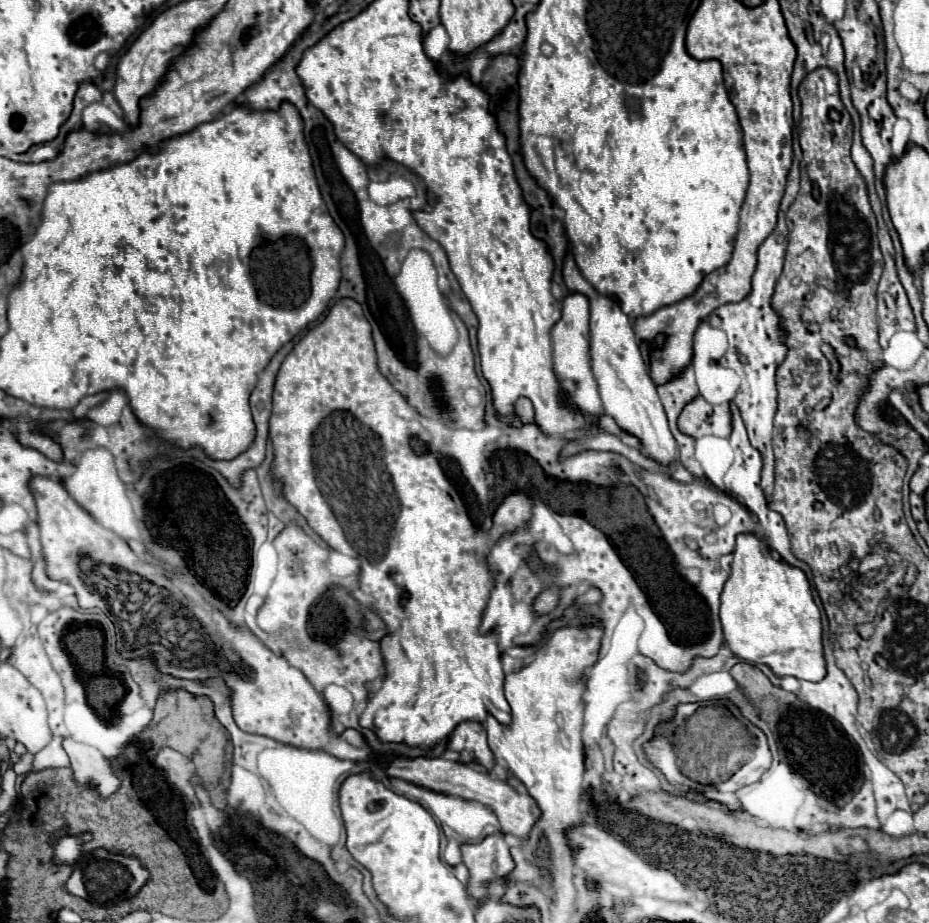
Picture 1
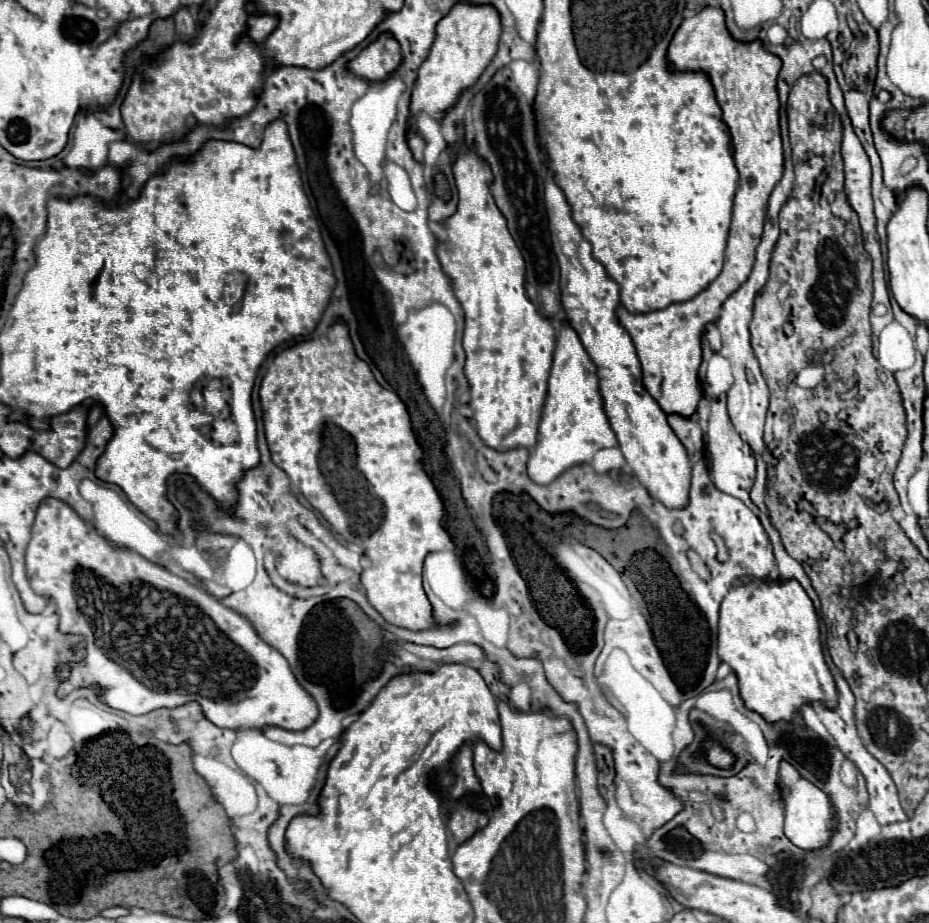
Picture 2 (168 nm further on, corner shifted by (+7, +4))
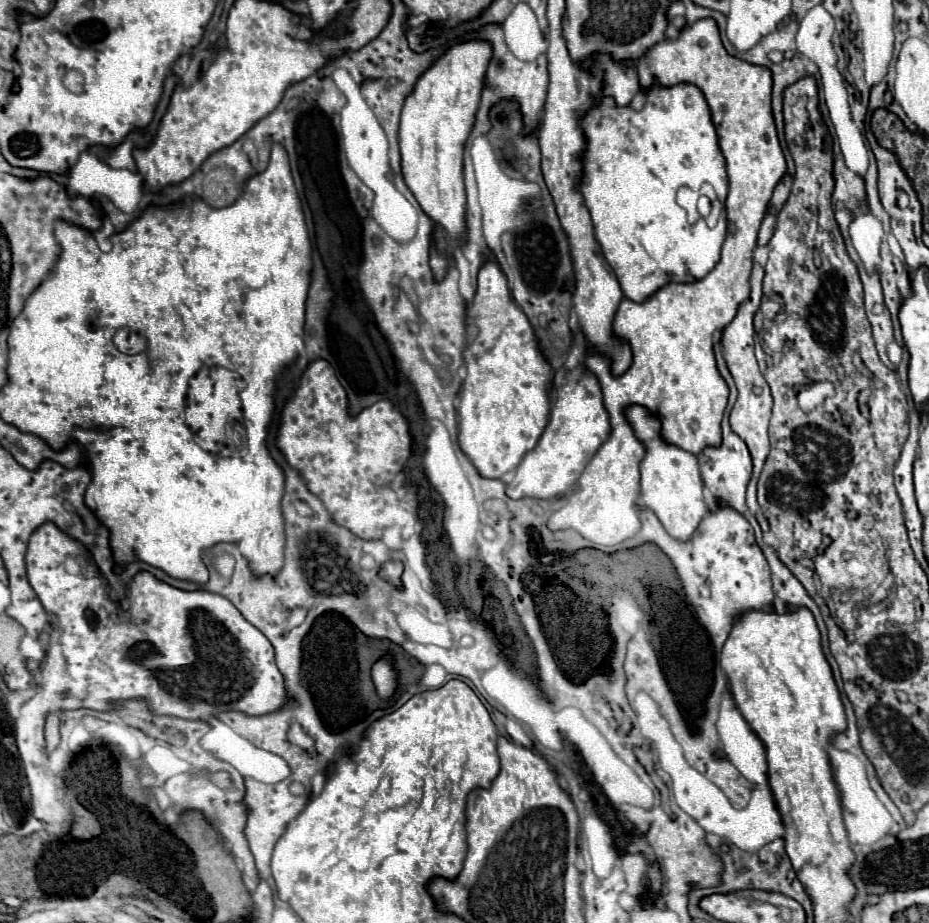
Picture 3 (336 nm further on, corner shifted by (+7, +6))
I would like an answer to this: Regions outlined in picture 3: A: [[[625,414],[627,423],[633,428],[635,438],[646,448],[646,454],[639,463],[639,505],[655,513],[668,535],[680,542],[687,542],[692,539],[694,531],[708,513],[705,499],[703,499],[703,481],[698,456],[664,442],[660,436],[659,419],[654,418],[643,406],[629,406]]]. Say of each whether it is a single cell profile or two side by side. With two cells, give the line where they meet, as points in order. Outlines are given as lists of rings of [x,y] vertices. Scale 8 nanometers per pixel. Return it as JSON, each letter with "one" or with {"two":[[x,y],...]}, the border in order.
{"A":"one"}

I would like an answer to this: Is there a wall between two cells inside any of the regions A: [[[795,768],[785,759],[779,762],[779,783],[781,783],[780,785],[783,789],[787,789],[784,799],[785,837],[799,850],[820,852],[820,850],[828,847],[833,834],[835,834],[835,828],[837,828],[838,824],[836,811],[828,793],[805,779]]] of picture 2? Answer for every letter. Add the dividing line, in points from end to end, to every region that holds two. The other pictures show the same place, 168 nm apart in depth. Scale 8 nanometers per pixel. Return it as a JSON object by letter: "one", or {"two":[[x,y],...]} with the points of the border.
{"A":"one"}

